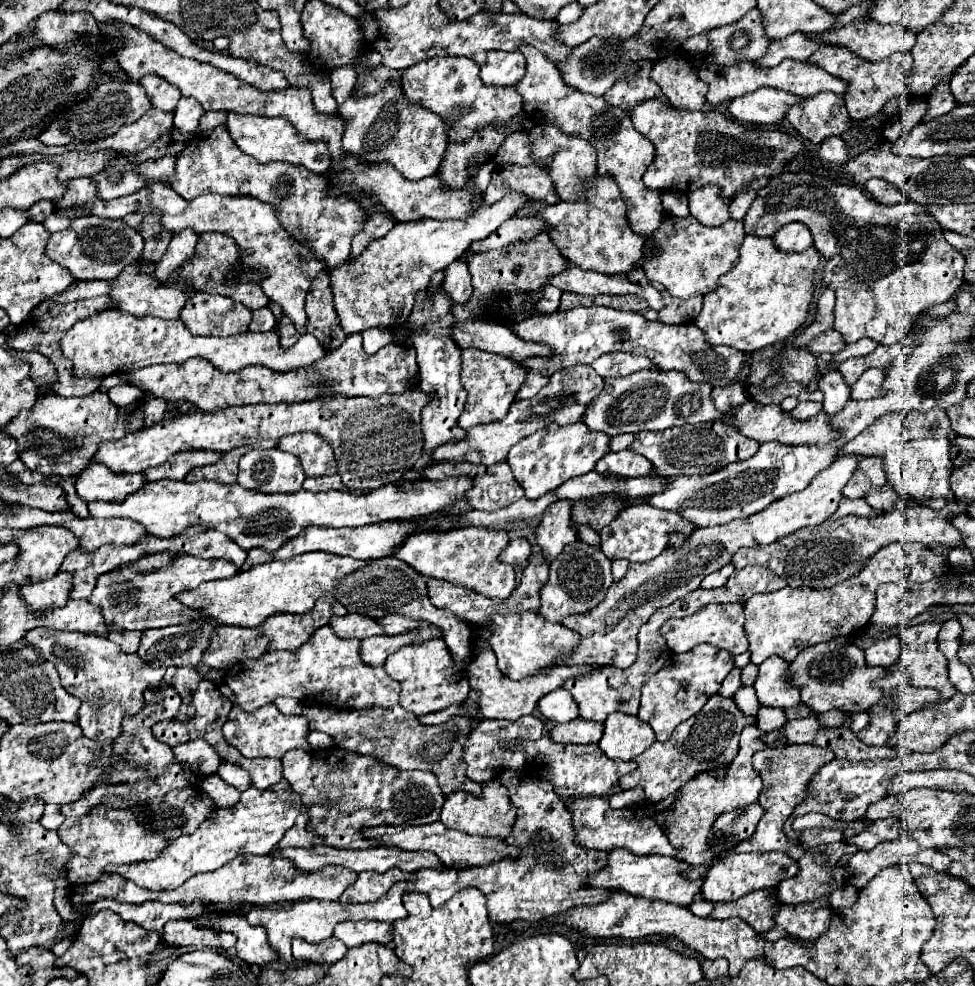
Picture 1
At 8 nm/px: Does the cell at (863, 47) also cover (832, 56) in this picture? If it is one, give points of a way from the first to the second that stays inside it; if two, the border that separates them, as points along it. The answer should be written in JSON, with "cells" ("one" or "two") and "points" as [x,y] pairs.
{"cells":"two","points":[[825,44],[851,49],[858,57],[868,61],[881,61],[892,53],[900,51],[911,52]]}

